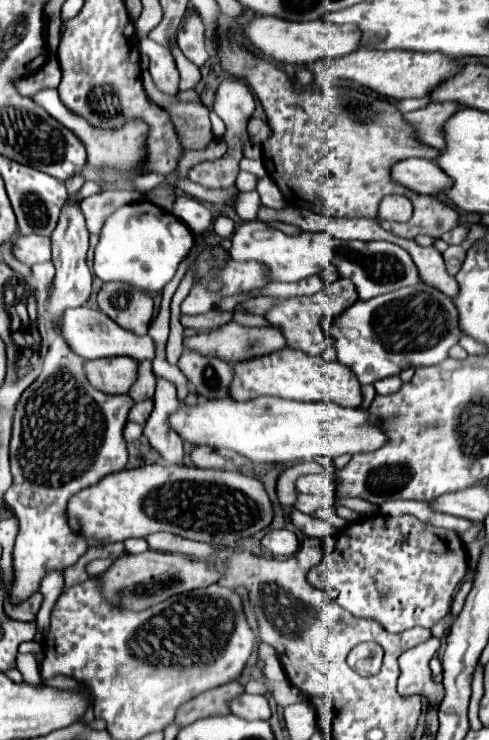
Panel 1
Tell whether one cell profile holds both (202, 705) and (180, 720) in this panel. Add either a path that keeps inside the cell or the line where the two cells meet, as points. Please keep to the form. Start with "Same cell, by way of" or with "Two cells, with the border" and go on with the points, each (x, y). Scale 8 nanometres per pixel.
Same cell, by way of (182, 719)

